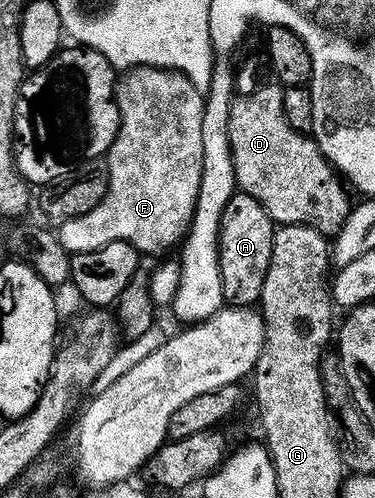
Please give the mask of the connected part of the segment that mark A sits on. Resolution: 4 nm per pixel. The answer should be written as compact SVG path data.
M243 191L234 192L223 206L221 225L217 235L217 257L221 275L221 298L226 305L247 308L256 305L261 299L263 278L267 278L267 266L271 266L271 246L273 245L272 218Z

